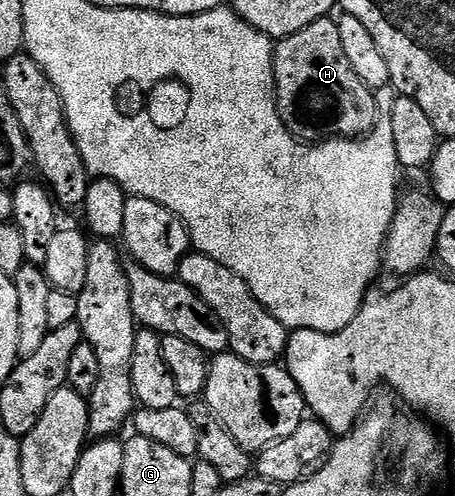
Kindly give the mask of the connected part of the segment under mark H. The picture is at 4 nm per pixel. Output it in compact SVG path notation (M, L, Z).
M329 17L294 31L294 35L279 38L272 55L272 78L276 84L276 106L280 118L293 137L305 142L316 143L321 139L337 137L362 137L372 130L376 122L376 95L358 79L354 67L350 67L338 36L338 27Z

